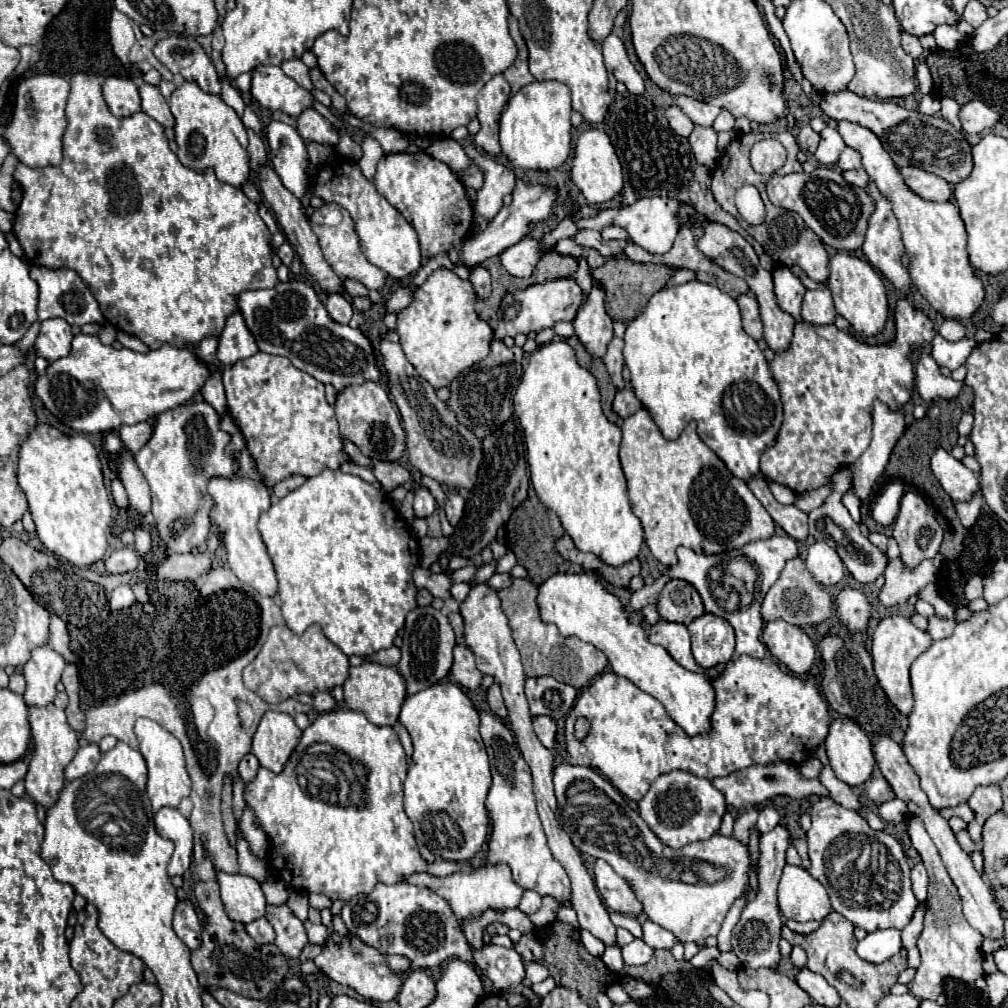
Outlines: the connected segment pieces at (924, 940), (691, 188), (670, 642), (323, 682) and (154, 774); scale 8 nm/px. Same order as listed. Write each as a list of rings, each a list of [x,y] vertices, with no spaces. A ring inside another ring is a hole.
[[[920,817],[910,819],[908,833],[910,833],[914,849],[920,853],[920,857],[930,873],[924,929],[916,941],[922,963],[916,971],[916,977],[910,983],[910,993],[918,999],[932,999],[934,1001],[942,993],[942,985],[946,979],[958,979],[958,981],[964,981],[970,985],[978,977],[984,977],[984,969],[982,969],[982,941],[984,941],[984,937],[980,937],[980,933],[976,933],[976,929],[972,929],[968,925],[968,921],[964,921],[964,913],[960,909],[960,895],[956,893],[956,887],[952,885],[948,873],[944,873],[940,853],[936,853],[936,845],[928,837]]]
[[[626,95],[620,97],[614,107],[610,109],[608,121],[606,121],[606,133],[616,149],[616,155],[620,157],[622,169],[624,169],[624,191],[622,191],[622,207],[632,205],[640,197],[670,197],[680,203],[692,205],[698,213],[704,213],[706,217],[712,217],[714,221],[738,231],[742,237],[746,237],[758,251],[758,243],[746,235],[746,231],[738,225],[738,221],[730,213],[722,213],[720,205],[716,205],[712,193],[710,193],[710,169],[704,169],[702,165],[696,165],[696,159],[692,157],[688,139],[676,135],[664,113],[654,107],[650,99],[644,95]]]
[[[658,621],[650,633],[648,633],[648,639],[650,643],[654,645],[660,645],[664,647],[670,657],[690,669],[690,671],[698,671],[698,673],[706,673],[704,669],[700,669],[692,657],[692,651],[690,651],[690,633],[686,629],[686,625],[682,623],[668,623],[668,621]]]
[[[286,625],[272,627],[260,655],[244,669],[244,685],[258,693],[266,703],[280,703],[300,693],[330,691],[348,677],[348,657],[326,639],[320,625],[310,625],[302,635],[292,633]]]
[[[148,719],[136,721],[136,737],[140,743],[140,753],[144,755],[148,765],[146,795],[152,803],[152,811],[156,813],[160,807],[178,807],[180,801],[190,793],[190,777],[186,773],[180,741],[176,741],[176,737],[172,737],[172,733],[168,733],[164,727]]]

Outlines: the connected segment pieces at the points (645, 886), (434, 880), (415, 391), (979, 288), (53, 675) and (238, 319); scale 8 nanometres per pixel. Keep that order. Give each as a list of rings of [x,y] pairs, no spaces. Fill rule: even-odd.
[[[558,765],[554,769],[554,793],[558,801],[558,823],[574,847],[594,859],[604,859],[626,879],[650,921],[672,931],[682,943],[694,941],[700,947],[704,947],[708,935],[718,935],[730,905],[748,885],[748,871],[756,871],[756,867],[750,865],[746,845],[716,833],[706,841],[694,841],[674,851],[652,833],[626,797],[590,767]],[[700,863],[722,867],[726,871],[724,879],[708,883]],[[684,873],[694,875],[692,883],[684,883]]]
[[[494,863],[494,865],[482,865],[474,871],[460,871],[460,873],[450,873],[446,877],[436,877],[436,875],[428,875],[428,873],[416,873],[412,877],[406,879],[408,883],[414,883],[418,887],[428,887],[434,893],[438,893],[452,909],[454,917],[458,919],[460,927],[468,921],[468,919],[476,919],[480,917],[484,911],[494,909],[494,911],[506,911],[506,909],[514,909],[518,907],[524,889],[520,885],[514,883],[510,867],[504,863]]]
[[[380,339],[376,355],[388,373],[388,391],[400,409],[410,463],[422,473],[452,489],[470,489],[482,461],[482,441],[452,417],[452,411],[436,397],[436,391],[416,373],[398,343]]]
[[[838,121],[838,133],[842,135],[848,147],[860,153],[864,171],[868,173],[870,181],[890,201],[904,243],[902,263],[908,269],[910,279],[920,291],[920,295],[944,317],[952,319],[970,317],[984,301],[984,285],[970,267],[966,253],[966,229],[956,205],[952,201],[934,203],[918,197],[904,183],[900,169],[896,167],[888,151],[882,147],[880,139],[870,129],[852,121]]]
[[[38,647],[32,651],[32,657],[24,665],[26,693],[24,699],[28,705],[48,705],[54,701],[56,683],[66,667],[62,655],[48,647]]]
[[[234,313],[232,317],[228,317],[224,333],[220,335],[220,341],[218,341],[218,353],[216,353],[218,367],[226,369],[240,359],[252,357],[256,351],[258,351],[258,345],[252,333],[248,333],[242,315]]]

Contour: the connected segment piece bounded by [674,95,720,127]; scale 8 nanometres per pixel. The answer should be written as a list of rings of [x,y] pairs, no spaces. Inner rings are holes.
[[[684,95],[674,97],[674,105],[678,105],[682,109],[682,113],[686,117],[690,117],[690,121],[694,125],[700,125],[700,127],[712,127],[714,119],[720,113],[720,107],[714,107],[714,105],[708,105],[704,101],[684,97]]]

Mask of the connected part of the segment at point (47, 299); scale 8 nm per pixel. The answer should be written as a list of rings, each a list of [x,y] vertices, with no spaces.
[[[32,267],[30,269],[30,277],[38,283],[40,289],[40,303],[38,303],[38,321],[28,329],[28,333],[14,345],[18,351],[30,349],[34,345],[34,339],[38,335],[38,323],[52,319],[52,317],[60,317],[64,321],[68,321],[70,325],[86,325],[86,323],[96,323],[96,325],[104,325],[106,319],[100,313],[98,301],[94,299],[94,295],[90,293],[90,289],[84,285],[84,281],[76,275],[76,271],[72,269],[44,269],[44,267]]]

